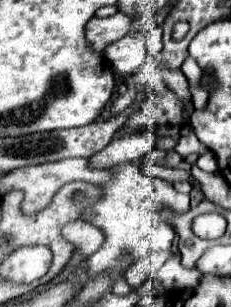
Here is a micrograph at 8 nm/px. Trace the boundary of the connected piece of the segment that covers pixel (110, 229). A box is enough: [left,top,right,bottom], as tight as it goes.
[81,164,189,276]

